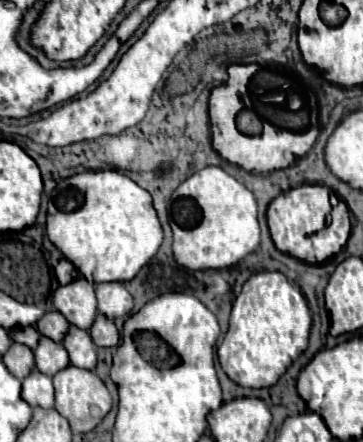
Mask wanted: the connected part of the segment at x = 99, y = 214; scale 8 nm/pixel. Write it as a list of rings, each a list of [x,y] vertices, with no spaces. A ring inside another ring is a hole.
[[[84,171],[64,179],[52,193],[46,221],[50,241],[62,251],[90,283],[130,281],[156,255],[162,243],[162,225],[146,189],[118,171]]]

